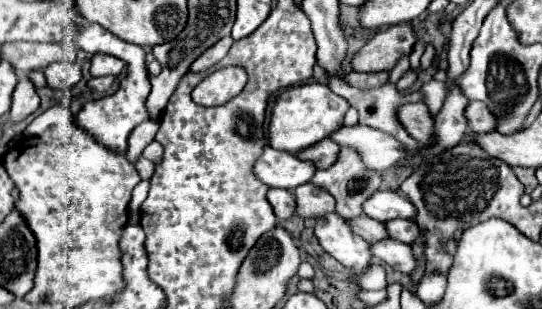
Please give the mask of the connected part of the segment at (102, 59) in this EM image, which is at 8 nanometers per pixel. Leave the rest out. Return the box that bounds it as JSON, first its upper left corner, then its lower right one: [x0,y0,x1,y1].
[90,54,124,76]

